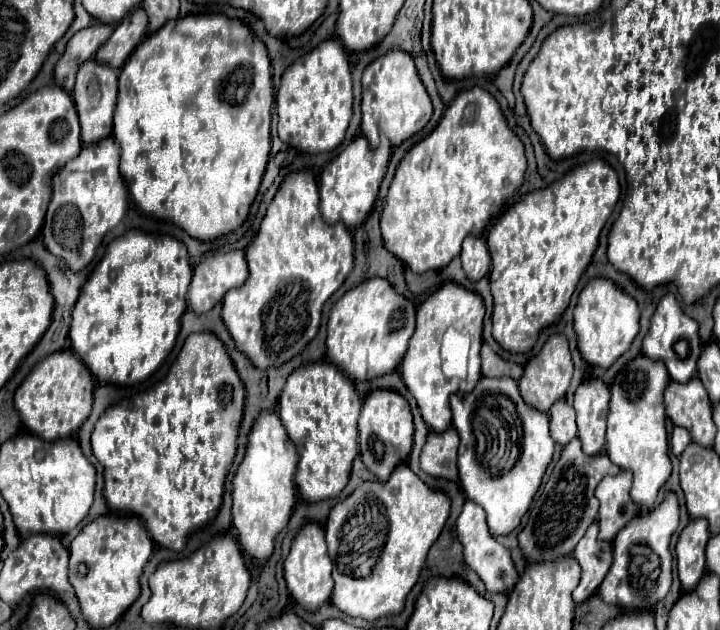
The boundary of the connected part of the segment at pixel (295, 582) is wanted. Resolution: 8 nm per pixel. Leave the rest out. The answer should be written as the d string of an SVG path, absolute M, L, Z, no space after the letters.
M315 522L305 524L299 530L299 534L295 536L291 552L285 560L285 580L287 580L287 588L293 596L293 600L309 612L315 612L319 606L323 606L331 598L331 592L333 592L331 570L333 570L333 562L327 552L323 526L315 524Z

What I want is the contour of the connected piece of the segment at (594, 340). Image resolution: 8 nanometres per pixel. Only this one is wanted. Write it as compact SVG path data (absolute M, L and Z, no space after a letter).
M597 278L591 280L579 300L577 306L573 310L575 316L575 332L577 332L577 344L579 344L579 352L581 356L591 364L591 366L599 366L599 368L609 368L615 364L615 360L629 350L633 338L639 332L639 308L637 302L621 292L619 288L615 288L615 284L611 280L605 278Z

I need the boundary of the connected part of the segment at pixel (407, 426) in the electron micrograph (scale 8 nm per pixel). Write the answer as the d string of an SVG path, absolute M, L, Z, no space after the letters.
M375 390L365 398L359 416L359 446L363 464L381 482L387 482L395 466L407 460L413 446L413 418L409 402L401 394L393 390Z

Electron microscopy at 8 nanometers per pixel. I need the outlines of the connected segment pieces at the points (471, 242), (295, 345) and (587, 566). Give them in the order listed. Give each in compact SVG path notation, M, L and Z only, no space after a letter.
M467 236L463 240L461 260L463 260L463 270L467 278L473 282L485 278L491 270L491 256L487 250L487 244L479 236Z
M309 170L289 174L275 194L275 200L267 208L261 228L253 242L245 250L249 264L249 278L243 286L233 288L223 298L221 318L231 332L237 348L257 366L267 370L271 366L283 366L297 356L317 334L321 322L323 304L345 282L353 268L353 240L345 226L325 226L319 212L319 186Z
M593 522L587 528L587 534L579 540L573 556L581 564L581 582L573 592L573 602L581 604L589 600L593 594L597 594L597 586L601 586L605 574L609 572L611 560L613 560L613 548L611 542L601 542L597 538L599 526Z

